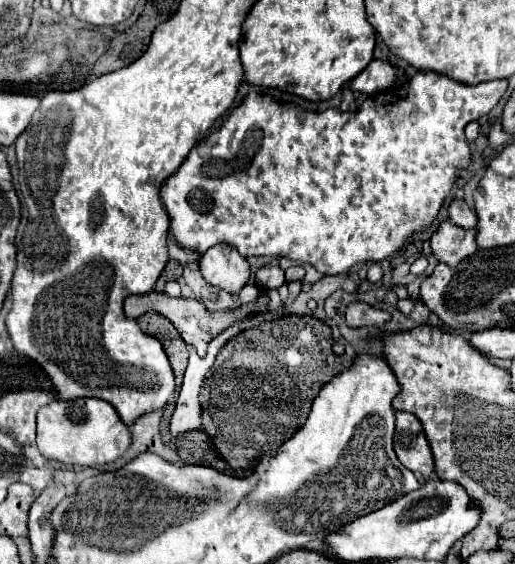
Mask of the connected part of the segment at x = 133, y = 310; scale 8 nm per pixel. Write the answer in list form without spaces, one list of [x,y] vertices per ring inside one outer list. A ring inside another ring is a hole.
[[[151,291],[151,293],[147,293],[147,295],[129,295],[129,297],[125,299],[123,311],[125,311],[125,315],[131,317],[131,319],[137,319],[139,315],[143,315],[143,313],[147,313],[147,311],[157,311],[157,313],[165,315],[165,317],[175,325],[175,329],[181,333],[183,341],[189,343],[189,345],[193,345],[193,347],[197,349],[197,353],[199,353],[201,357],[205,357],[207,343],[209,343],[213,337],[217,337],[217,335],[219,335],[223,329],[227,329],[229,325],[247,319],[251,313],[267,309],[267,305],[269,305],[269,297],[267,297],[265,293],[261,293],[261,295],[257,297],[257,301],[247,303],[247,305],[241,305],[241,307],[237,307],[237,309],[231,309],[231,311],[209,311],[209,309],[207,309],[201,301],[197,301],[197,299],[169,297],[169,295],[165,295],[165,293]]]

